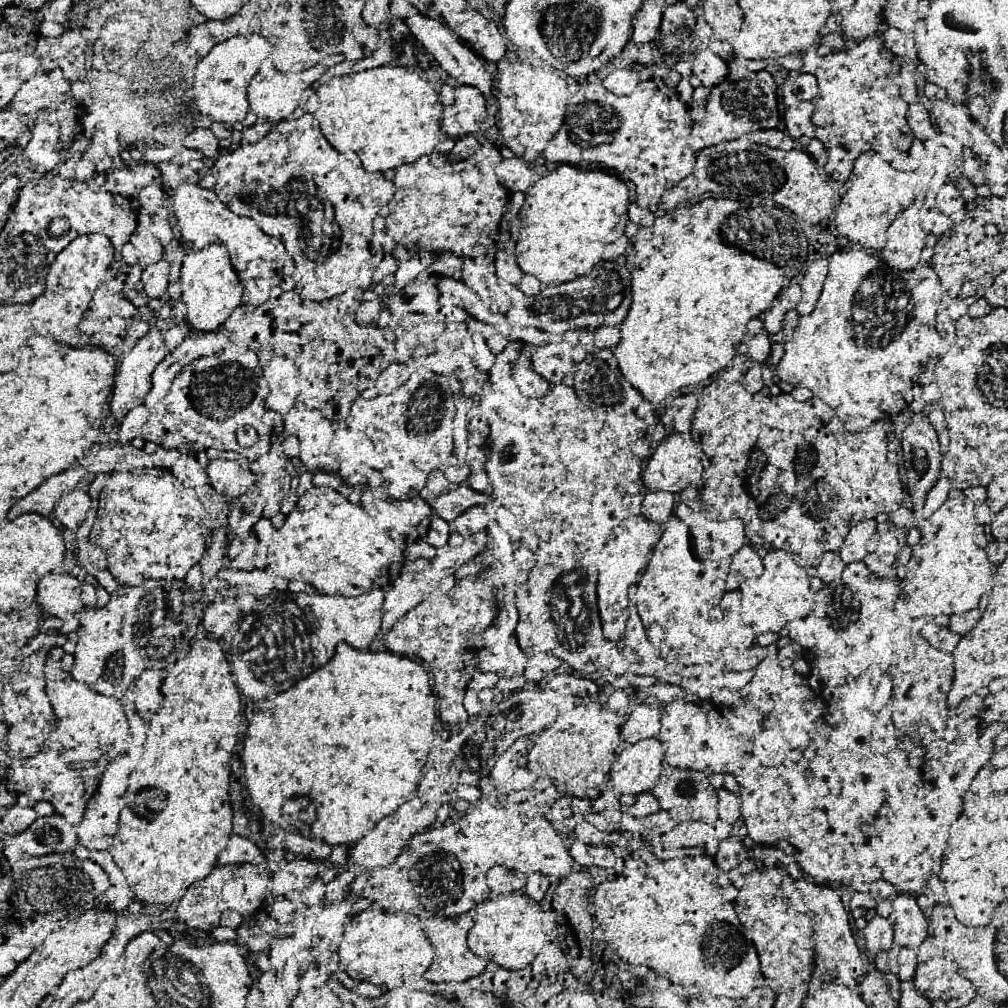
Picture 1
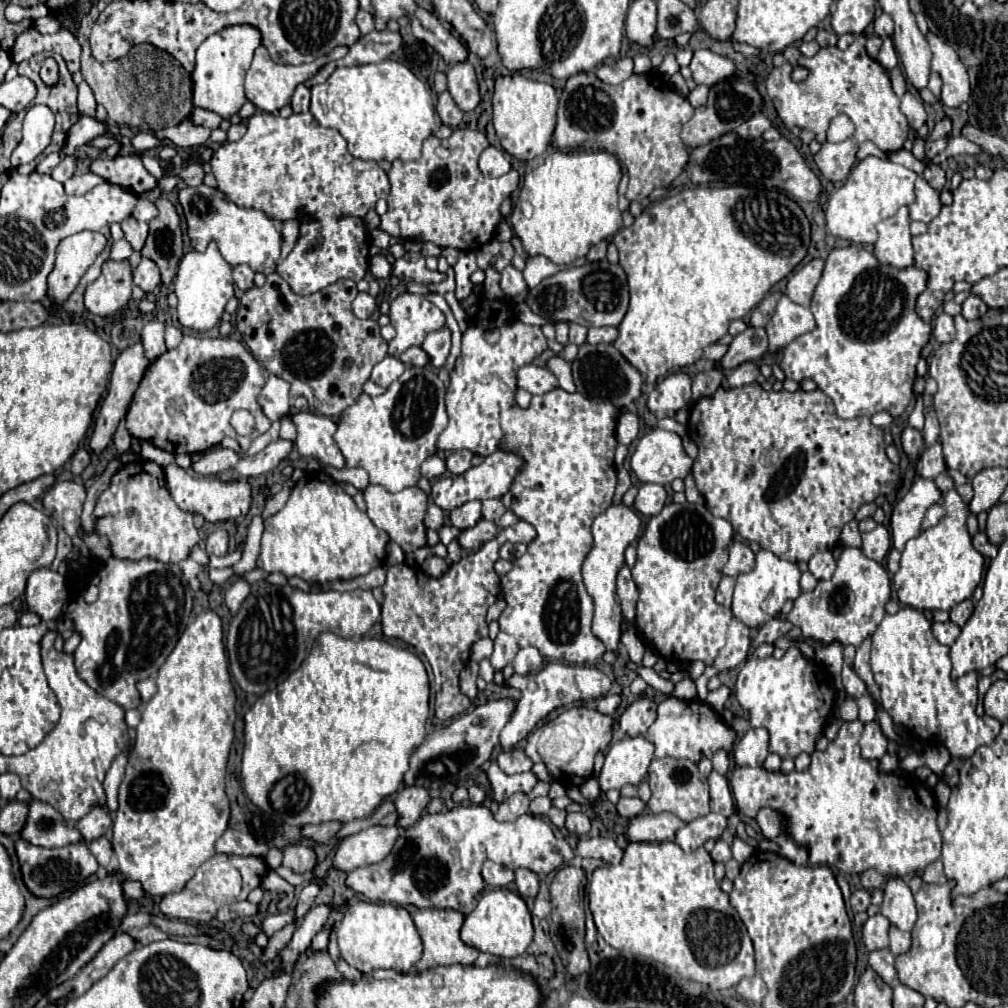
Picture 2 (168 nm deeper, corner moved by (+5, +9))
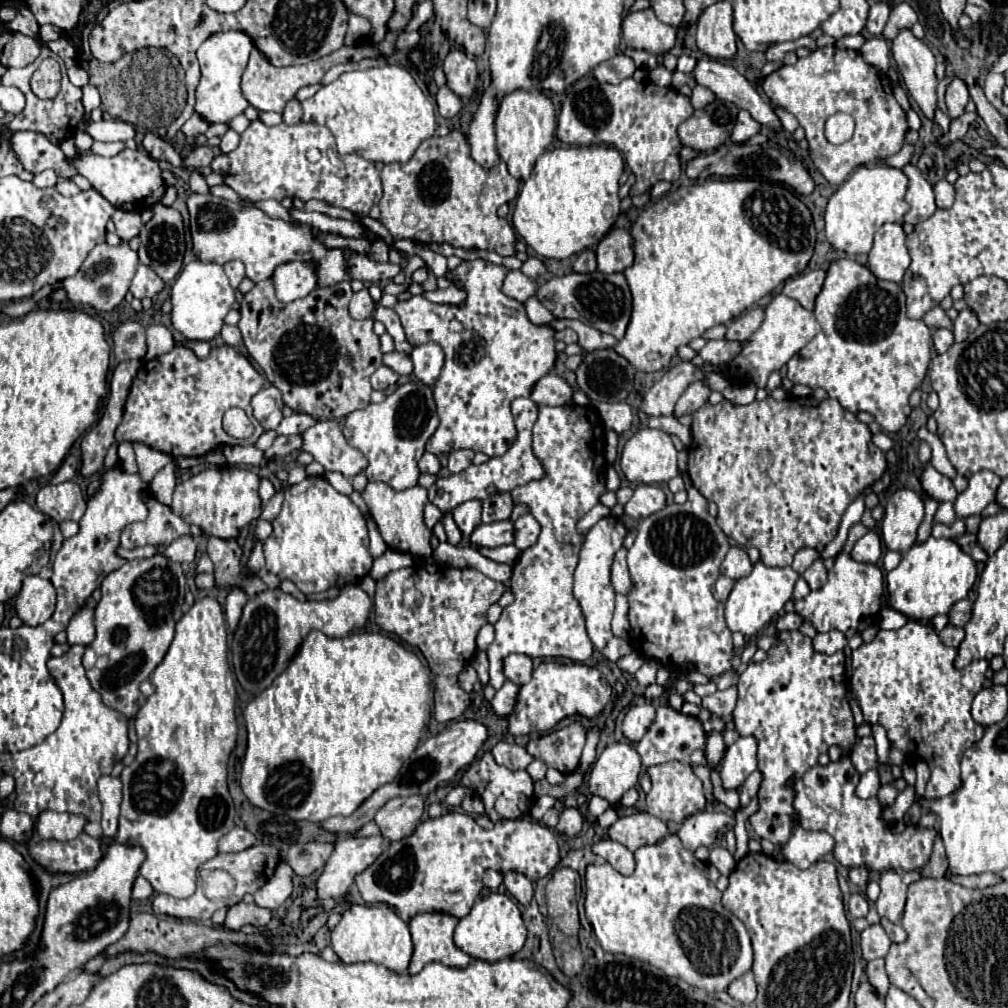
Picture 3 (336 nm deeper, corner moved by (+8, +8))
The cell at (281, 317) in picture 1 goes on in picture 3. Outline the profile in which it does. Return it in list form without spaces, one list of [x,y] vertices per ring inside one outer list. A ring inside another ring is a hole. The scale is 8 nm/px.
[[[272,279],[256,283],[256,287],[244,295],[240,303],[240,323],[244,345],[250,357],[264,369],[268,381],[282,391],[282,399],[298,413],[318,417],[346,417],[350,411],[362,409],[370,403],[370,375],[382,365],[382,351],[378,335],[372,331],[372,319],[356,321],[348,313],[352,287],[348,281],[340,281],[330,287],[318,287],[308,297],[280,303],[274,293]]]

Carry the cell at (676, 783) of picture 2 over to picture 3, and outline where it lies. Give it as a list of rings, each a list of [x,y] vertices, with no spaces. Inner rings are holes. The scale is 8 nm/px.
[[[680,761],[678,763],[662,763],[662,765],[652,765],[646,771],[652,779],[652,789],[646,795],[646,807],[648,807],[650,815],[654,815],[662,821],[682,823],[686,817],[690,817],[706,807],[702,781],[694,775],[694,771],[688,763],[680,763]]]

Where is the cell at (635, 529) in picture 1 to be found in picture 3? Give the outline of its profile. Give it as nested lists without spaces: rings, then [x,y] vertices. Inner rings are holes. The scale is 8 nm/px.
[[[602,517],[588,533],[586,533],[586,541],[582,545],[580,551],[580,561],[574,573],[574,597],[580,601],[584,617],[586,617],[586,631],[594,643],[594,647],[598,651],[602,651],[606,647],[606,643],[612,639],[612,631],[610,631],[610,621],[612,621],[612,613],[614,613],[614,589],[610,585],[610,567],[614,561],[616,551],[622,547],[622,541],[626,537],[626,527],[624,523],[614,517]]]

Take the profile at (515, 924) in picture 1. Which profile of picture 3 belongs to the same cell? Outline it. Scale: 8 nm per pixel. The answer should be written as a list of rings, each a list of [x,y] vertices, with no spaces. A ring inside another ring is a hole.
[[[490,893],[486,897],[480,897],[474,903],[472,911],[458,921],[454,931],[454,943],[464,953],[490,963],[512,957],[524,947],[524,941],[526,941],[526,925],[522,921],[520,909],[508,895],[502,893]]]

